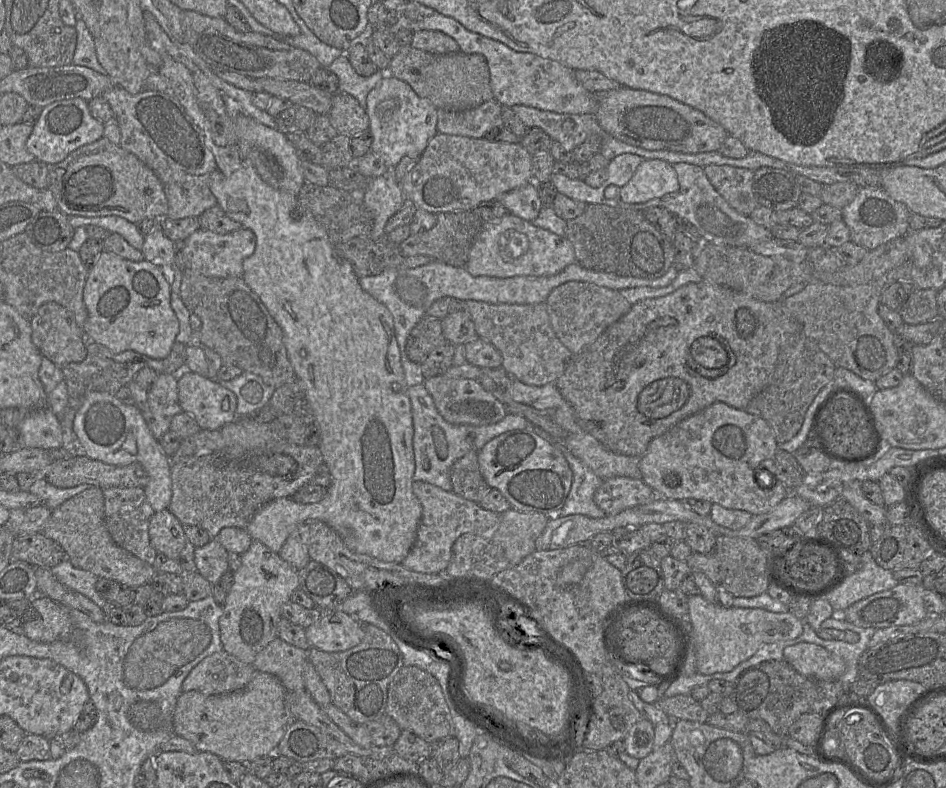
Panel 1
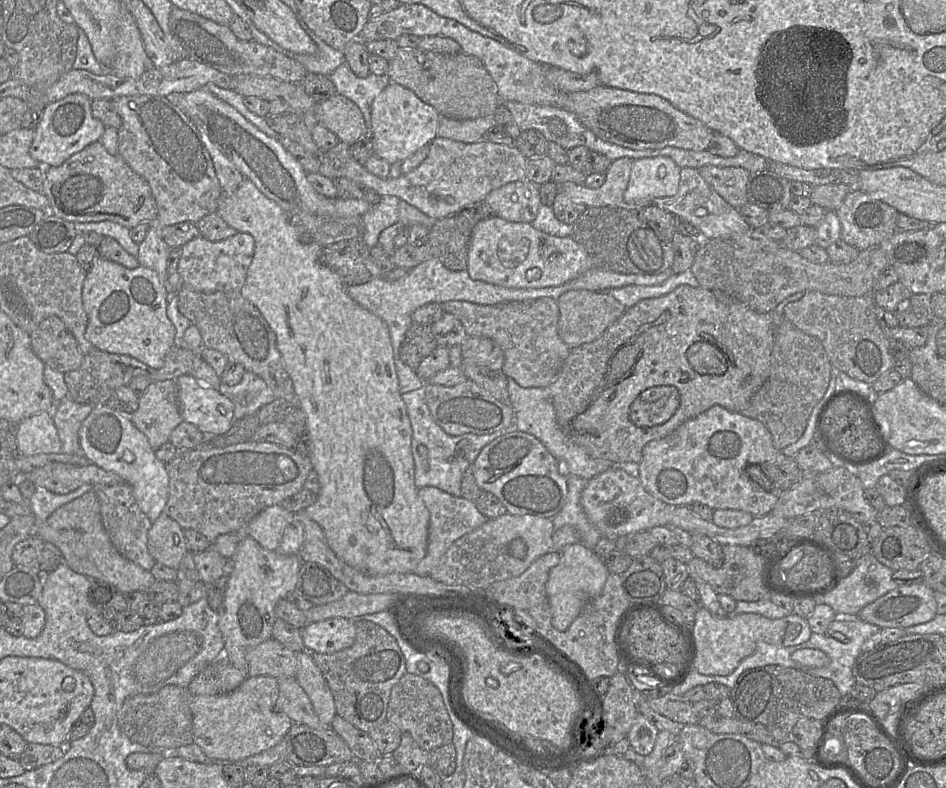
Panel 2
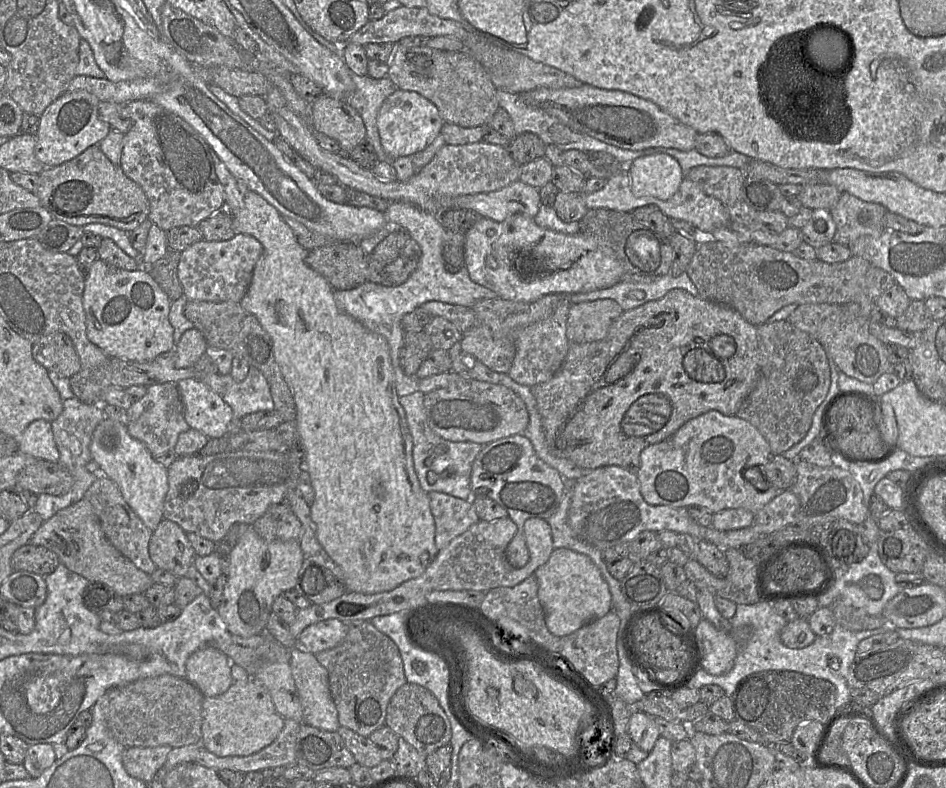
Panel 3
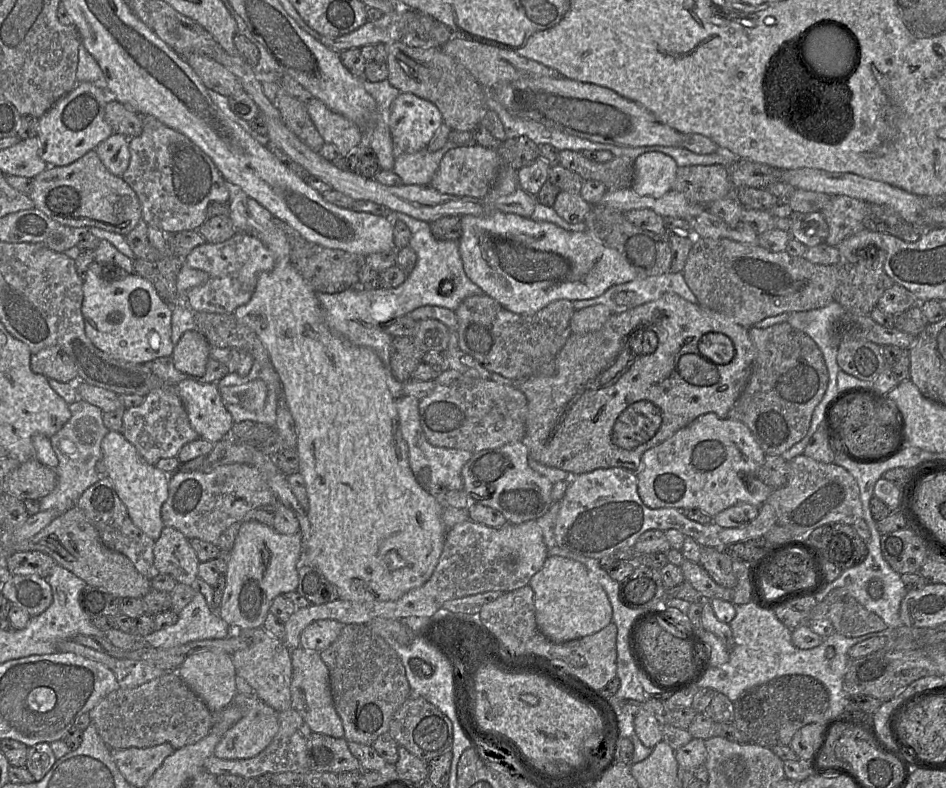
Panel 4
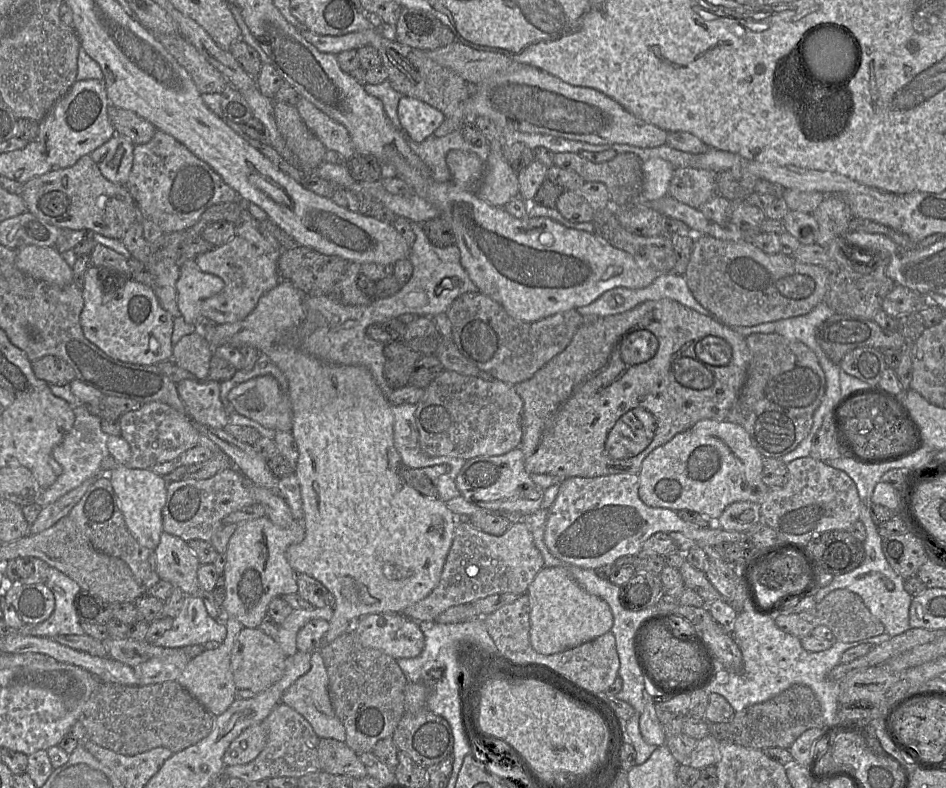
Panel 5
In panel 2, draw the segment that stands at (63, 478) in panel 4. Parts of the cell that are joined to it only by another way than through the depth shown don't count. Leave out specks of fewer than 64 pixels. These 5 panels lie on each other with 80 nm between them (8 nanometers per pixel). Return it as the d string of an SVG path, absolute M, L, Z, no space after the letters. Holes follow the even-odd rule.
M69 396L55 403L52 418L62 443L61 452L81 453L78 432L93 407L94 405L77 403ZM84 484L67 494L55 494L45 488L36 487L34 494L28 500L28 507L38 523L44 522L55 510L66 503L80 497L91 490L93 486Z

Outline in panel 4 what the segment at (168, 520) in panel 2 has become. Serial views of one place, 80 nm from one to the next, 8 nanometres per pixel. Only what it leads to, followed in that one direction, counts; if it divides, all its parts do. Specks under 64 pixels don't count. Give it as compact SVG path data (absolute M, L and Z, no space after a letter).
M164 526L154 544L154 565L159 573L192 585L198 577L199 563L189 539L179 530Z

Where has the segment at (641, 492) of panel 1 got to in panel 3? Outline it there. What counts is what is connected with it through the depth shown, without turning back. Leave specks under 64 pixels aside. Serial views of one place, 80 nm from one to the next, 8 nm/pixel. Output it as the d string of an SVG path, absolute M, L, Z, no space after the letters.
M609 465L585 471L585 475L577 479L568 511L568 525L579 540L589 546L604 550L619 543L630 543L643 531L671 530L677 534L690 534L697 540L705 539L705 527L692 519L687 508L648 504L641 495L636 473L621 466Z

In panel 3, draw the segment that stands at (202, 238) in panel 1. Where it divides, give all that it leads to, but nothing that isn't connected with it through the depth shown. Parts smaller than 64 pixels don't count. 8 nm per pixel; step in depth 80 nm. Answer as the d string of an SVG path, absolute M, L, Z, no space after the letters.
M236 233L231 239L202 239L181 252L178 278L188 301L240 302L247 292L256 262L263 252L261 243L249 234Z

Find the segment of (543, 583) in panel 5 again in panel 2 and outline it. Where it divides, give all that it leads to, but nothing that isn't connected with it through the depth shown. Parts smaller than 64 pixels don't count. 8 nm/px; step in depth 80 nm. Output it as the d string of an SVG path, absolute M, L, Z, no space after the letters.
M583 543L565 546L558 565L553 567L546 583L546 595L552 612L552 625L558 631L566 631L578 617L584 605L598 596L606 583L609 570L603 559Z

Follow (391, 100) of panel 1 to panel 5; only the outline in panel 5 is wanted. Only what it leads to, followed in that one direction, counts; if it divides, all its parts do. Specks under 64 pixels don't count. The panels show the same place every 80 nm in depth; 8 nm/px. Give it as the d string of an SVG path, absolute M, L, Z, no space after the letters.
M406 95L399 100L397 115L404 131L415 142L423 142L433 135L445 120L440 110Z

